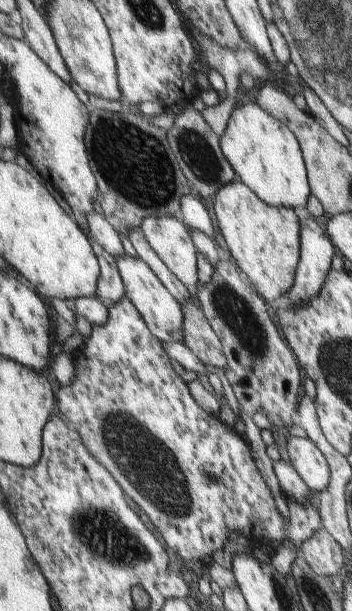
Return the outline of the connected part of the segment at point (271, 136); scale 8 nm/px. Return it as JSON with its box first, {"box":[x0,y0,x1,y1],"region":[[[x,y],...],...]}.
{"box":[220,103,313,213],"region":[[[246,103],[235,108],[228,123],[228,130],[221,136],[220,142],[223,153],[231,162],[236,174],[265,203],[270,206],[293,208],[301,213],[307,211],[309,198],[313,197],[311,183],[308,178],[308,166],[300,140],[286,123],[265,111],[259,103]]]}

